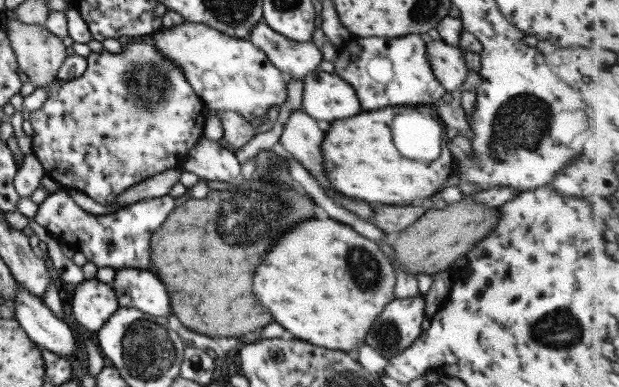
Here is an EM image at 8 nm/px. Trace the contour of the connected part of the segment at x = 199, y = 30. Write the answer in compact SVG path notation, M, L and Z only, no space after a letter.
M183 20L182 23L174 25L174 28L156 29L150 34L150 40L152 40L152 46L164 58L168 58L180 68L186 82L190 84L194 94L200 98L200 102L207 110L232 111L244 117L260 118L265 123L266 114L275 114L279 104L286 101L286 82L282 80L279 70L272 66L262 50L246 39L237 39L204 24Z

